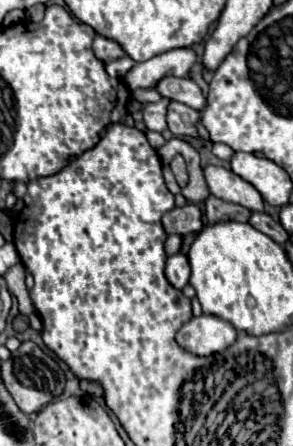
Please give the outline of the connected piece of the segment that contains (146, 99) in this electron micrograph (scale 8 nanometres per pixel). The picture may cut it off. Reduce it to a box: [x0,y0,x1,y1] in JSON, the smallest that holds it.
[132,89,162,103]

